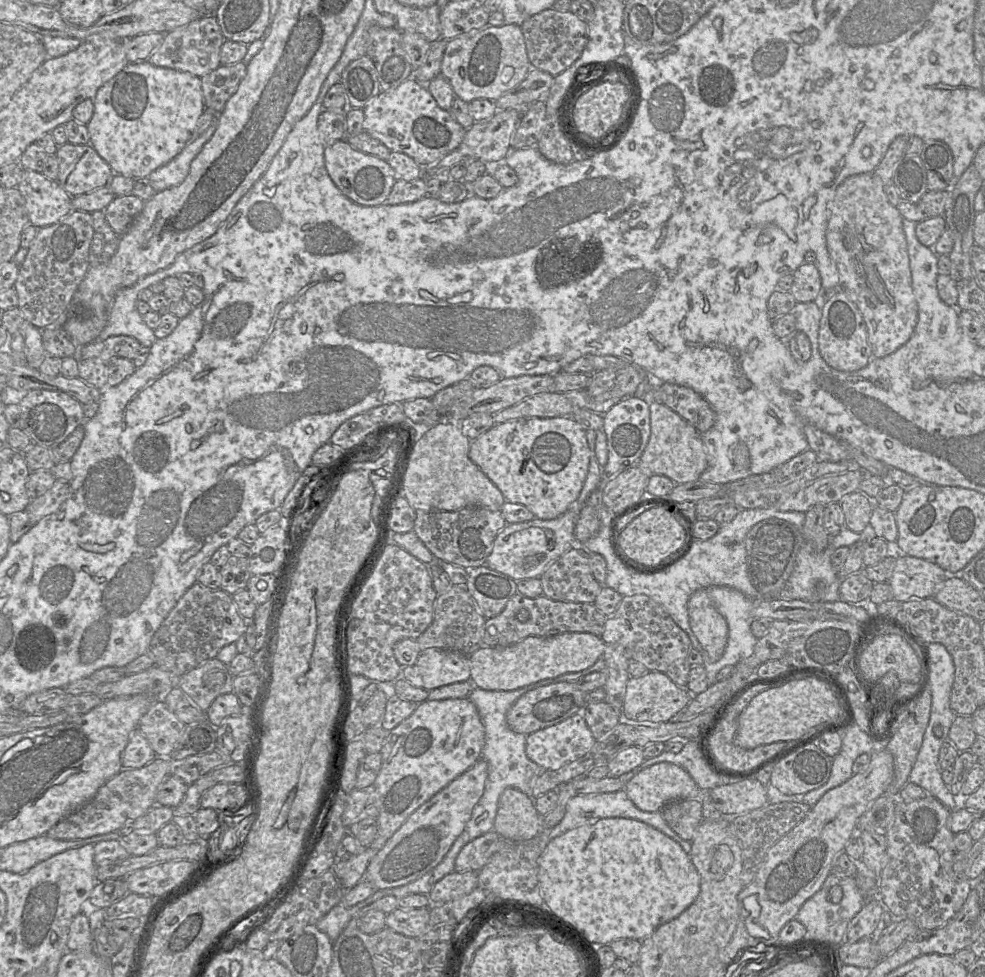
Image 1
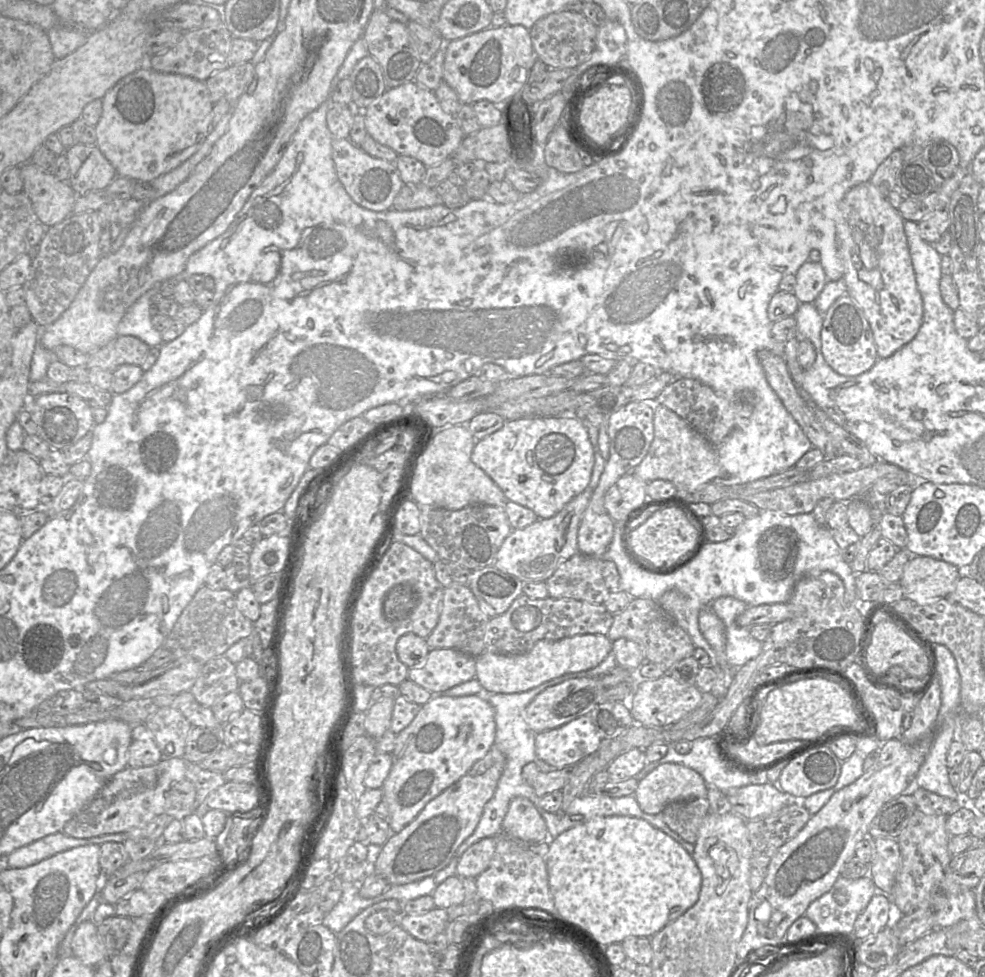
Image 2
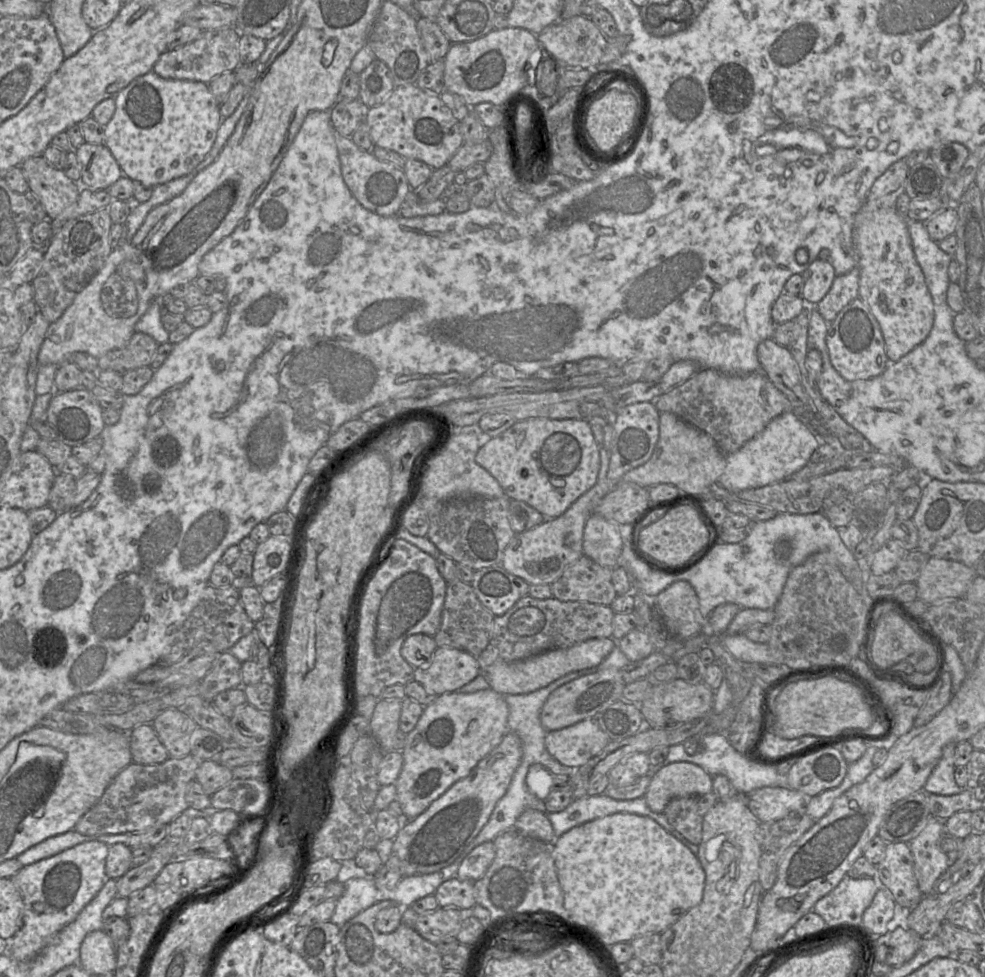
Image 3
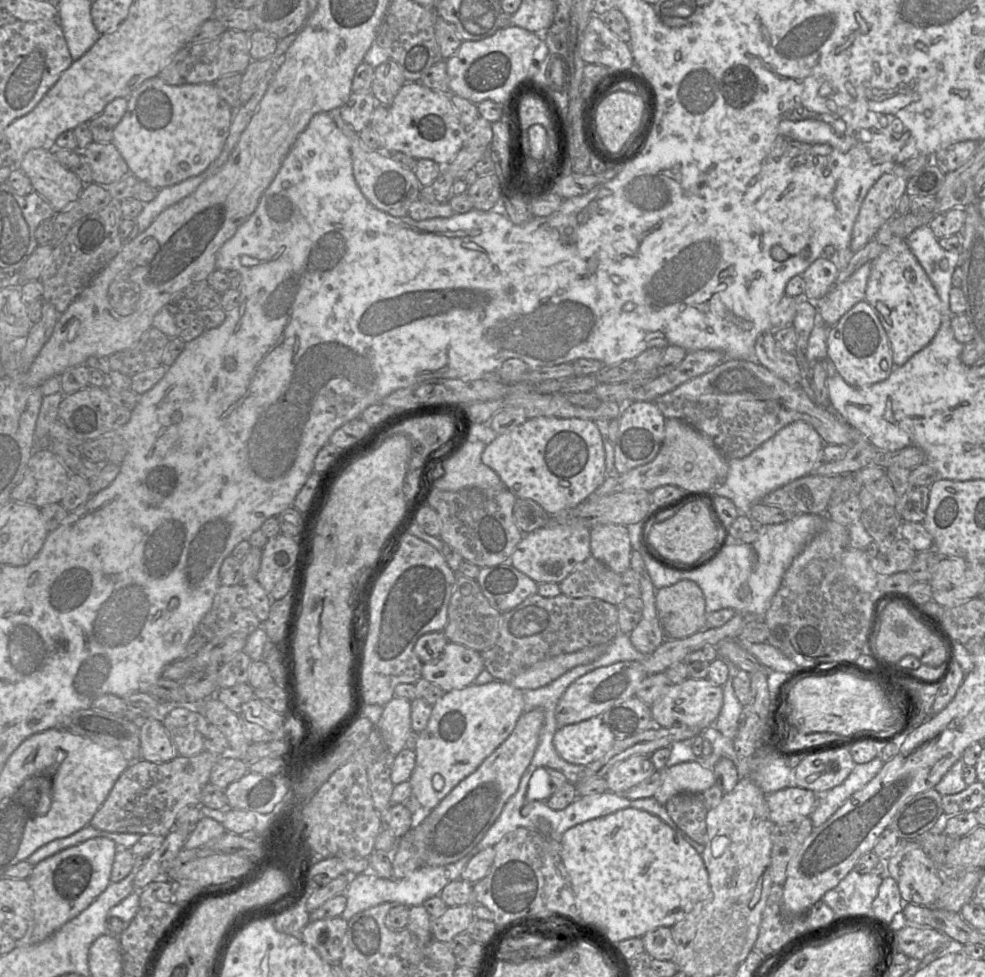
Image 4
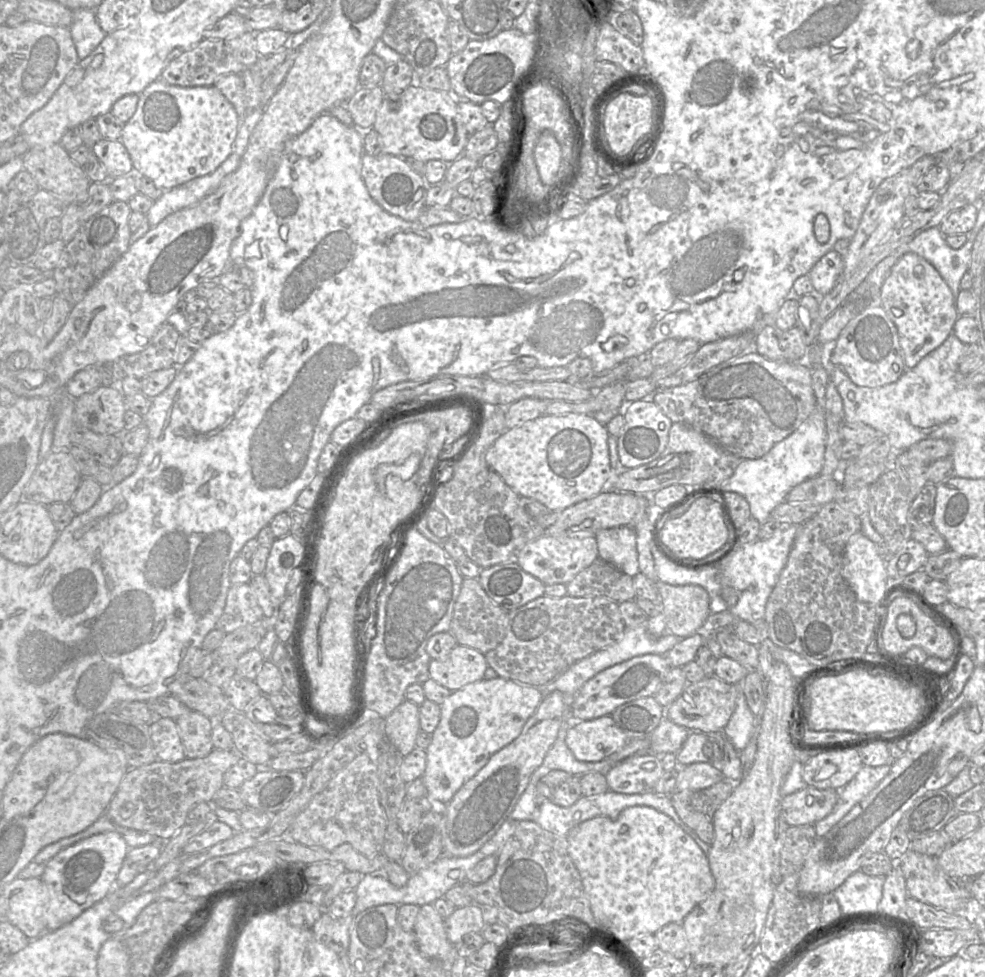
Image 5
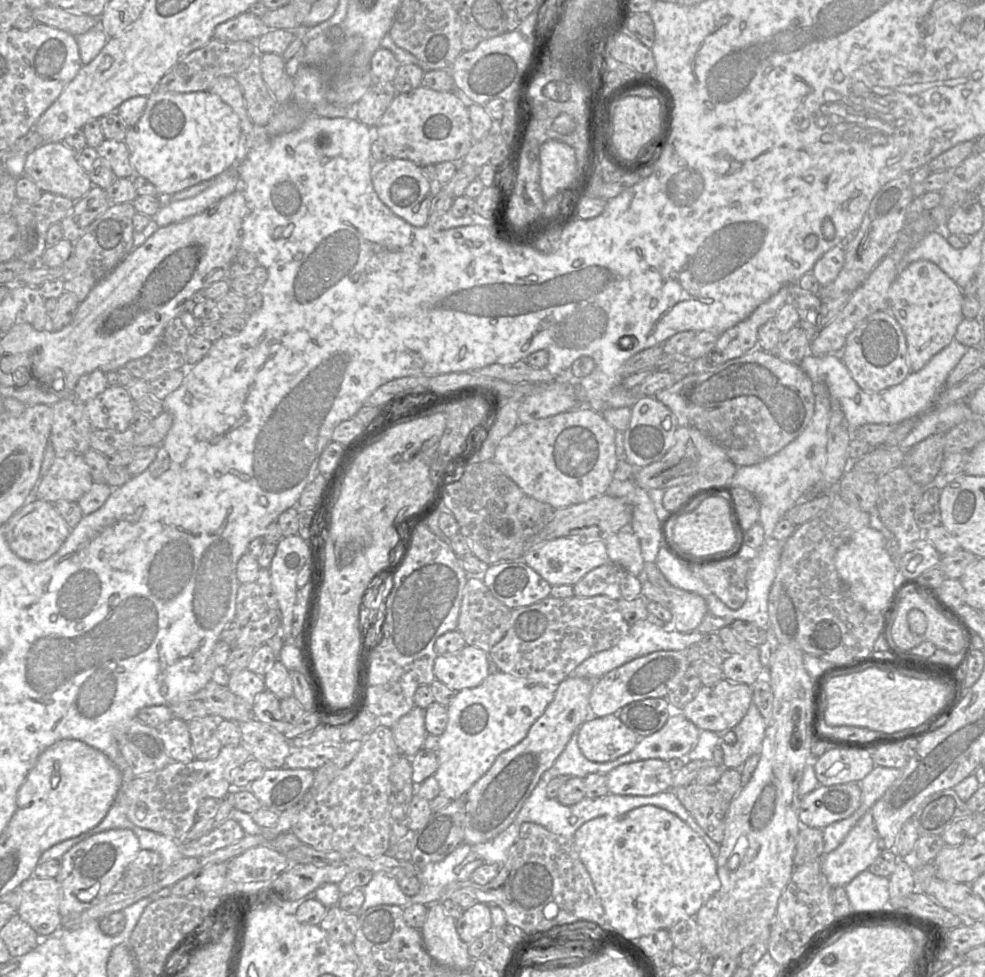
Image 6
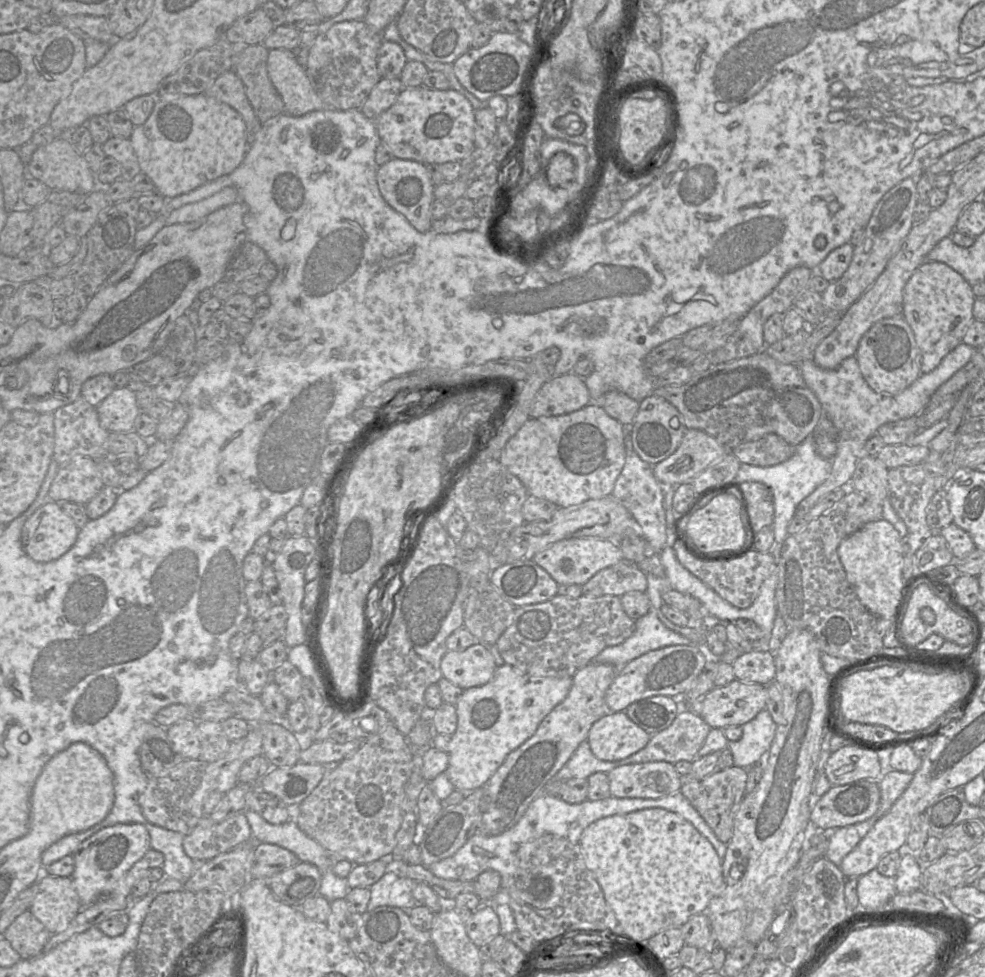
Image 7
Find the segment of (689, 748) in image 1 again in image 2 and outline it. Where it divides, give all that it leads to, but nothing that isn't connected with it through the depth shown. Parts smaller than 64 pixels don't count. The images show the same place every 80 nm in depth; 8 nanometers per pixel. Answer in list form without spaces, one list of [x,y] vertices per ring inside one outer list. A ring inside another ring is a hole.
[[[714,737],[698,738],[691,741],[691,750],[687,754],[679,754],[674,744],[668,744],[666,755],[660,760],[646,763],[634,777],[639,781],[652,770],[664,763],[679,763],[698,772],[709,788],[717,788],[727,793],[735,789],[768,783],[766,773],[747,774],[729,768],[720,758]]]

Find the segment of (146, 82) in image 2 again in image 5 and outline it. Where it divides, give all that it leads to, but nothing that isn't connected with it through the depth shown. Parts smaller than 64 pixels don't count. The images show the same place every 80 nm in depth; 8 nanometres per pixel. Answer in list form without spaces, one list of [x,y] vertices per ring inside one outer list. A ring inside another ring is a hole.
[[[159,79],[139,94],[136,111],[123,125],[120,141],[129,153],[133,174],[149,178],[165,191],[215,171],[231,154],[239,124],[234,107],[214,85],[180,87]]]

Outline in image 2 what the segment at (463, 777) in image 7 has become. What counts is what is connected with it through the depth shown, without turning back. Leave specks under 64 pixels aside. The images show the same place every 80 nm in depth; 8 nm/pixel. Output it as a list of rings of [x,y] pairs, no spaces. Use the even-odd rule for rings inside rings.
[[[485,690],[483,694],[467,695],[467,696],[443,696],[433,695],[433,697],[424,705],[421,706],[420,711],[415,716],[413,721],[401,732],[397,734],[395,747],[391,752],[392,767],[390,773],[382,786],[383,800],[388,806],[389,811],[389,825],[394,834],[399,833],[406,825],[411,823],[422,809],[435,797],[440,795],[445,789],[461,779],[471,767],[480,759],[482,759],[495,744],[496,737],[496,722],[495,710],[493,706],[485,699]]]

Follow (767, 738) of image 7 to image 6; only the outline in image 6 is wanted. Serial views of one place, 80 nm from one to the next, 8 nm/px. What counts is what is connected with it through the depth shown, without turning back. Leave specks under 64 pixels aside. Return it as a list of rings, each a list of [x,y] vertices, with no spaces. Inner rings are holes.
[[[752,703],[742,720],[732,729],[737,737],[735,744],[729,745],[721,738],[723,767],[740,769],[752,755],[759,754],[765,737],[766,721]]]

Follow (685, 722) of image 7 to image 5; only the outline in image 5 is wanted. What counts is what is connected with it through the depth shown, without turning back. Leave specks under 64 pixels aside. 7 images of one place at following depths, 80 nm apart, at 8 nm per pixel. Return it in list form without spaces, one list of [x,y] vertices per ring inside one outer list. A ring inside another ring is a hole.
[[[664,716],[658,726],[649,733],[650,750],[647,753],[660,755],[664,753],[677,753],[690,731]]]

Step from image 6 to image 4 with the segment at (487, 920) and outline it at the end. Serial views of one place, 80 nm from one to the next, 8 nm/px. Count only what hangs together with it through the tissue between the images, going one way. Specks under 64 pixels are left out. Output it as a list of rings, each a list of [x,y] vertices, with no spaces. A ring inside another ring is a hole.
[[[472,905],[448,907],[442,916],[431,917],[430,929],[433,939],[448,943],[457,934],[466,931],[475,918]]]

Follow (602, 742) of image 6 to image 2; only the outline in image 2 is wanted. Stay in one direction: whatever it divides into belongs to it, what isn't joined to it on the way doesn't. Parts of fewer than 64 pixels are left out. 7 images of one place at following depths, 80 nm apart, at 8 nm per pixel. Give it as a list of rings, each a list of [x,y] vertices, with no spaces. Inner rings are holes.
[[[589,715],[562,726],[537,733],[535,753],[557,770],[575,765],[595,752],[601,742]]]

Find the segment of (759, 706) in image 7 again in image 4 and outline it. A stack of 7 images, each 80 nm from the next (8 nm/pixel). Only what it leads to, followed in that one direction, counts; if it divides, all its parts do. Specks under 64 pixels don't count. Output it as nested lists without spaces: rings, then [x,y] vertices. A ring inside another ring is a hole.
[[[687,678],[683,682],[673,684],[650,705],[655,726],[690,726],[704,730],[716,722],[723,706],[722,686],[712,683],[708,678]]]

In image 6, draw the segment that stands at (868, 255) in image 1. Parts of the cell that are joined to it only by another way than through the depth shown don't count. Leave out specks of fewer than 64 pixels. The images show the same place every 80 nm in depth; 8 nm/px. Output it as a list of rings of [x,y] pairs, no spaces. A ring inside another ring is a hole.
[[[917,260],[903,269],[893,281],[888,292],[888,311],[900,324],[907,343],[908,364],[918,372],[953,339],[964,319],[962,302],[964,294],[957,284],[935,263]]]

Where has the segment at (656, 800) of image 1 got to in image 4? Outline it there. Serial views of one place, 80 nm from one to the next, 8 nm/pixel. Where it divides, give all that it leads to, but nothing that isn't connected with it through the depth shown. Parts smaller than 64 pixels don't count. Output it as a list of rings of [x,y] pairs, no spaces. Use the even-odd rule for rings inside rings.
[[[682,762],[665,768],[665,777],[654,798],[662,805],[673,796],[683,793],[703,792],[715,785],[714,771],[697,762]]]

